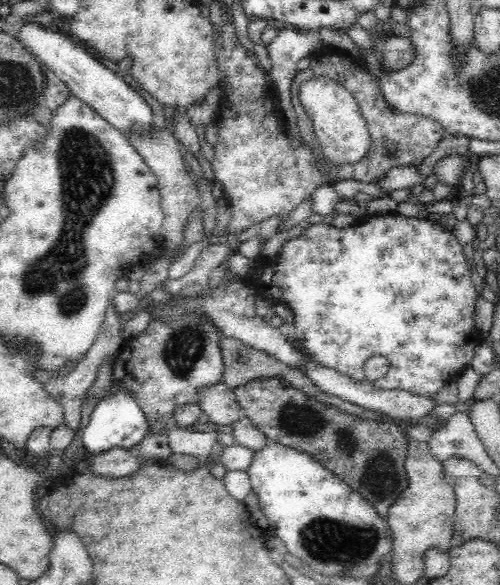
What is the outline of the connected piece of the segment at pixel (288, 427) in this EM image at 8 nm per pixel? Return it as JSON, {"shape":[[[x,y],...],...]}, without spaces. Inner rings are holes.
{"shape":[[[258,378],[234,388],[235,397],[244,416],[248,417],[266,438],[308,453],[324,468],[357,490],[382,518],[408,485],[404,461],[408,440],[401,428],[386,418],[368,419],[353,416],[327,402],[308,396],[285,378]]]}

